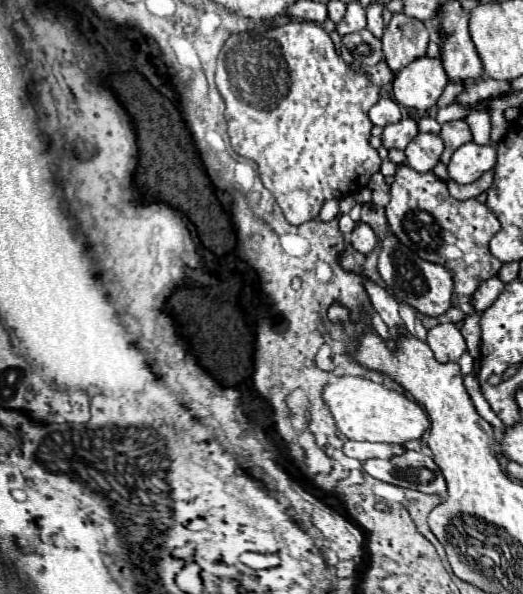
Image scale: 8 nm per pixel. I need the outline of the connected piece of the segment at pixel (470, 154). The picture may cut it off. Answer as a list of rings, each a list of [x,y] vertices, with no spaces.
[[[474,142],[458,148],[448,164],[448,174],[458,184],[470,184],[496,164],[494,146],[478,146]]]

